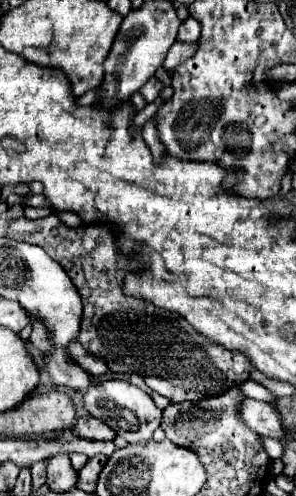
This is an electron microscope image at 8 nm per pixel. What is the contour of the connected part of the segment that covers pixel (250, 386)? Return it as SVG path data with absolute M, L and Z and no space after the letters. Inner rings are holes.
M246 380L246 382L238 384L238 388L240 388L248 398L254 398L254 400L262 400L262 402L268 402L268 404L272 404L272 402L278 400L276 394L272 394L268 388L264 388L262 384L258 384L258 382L254 382L254 380Z

